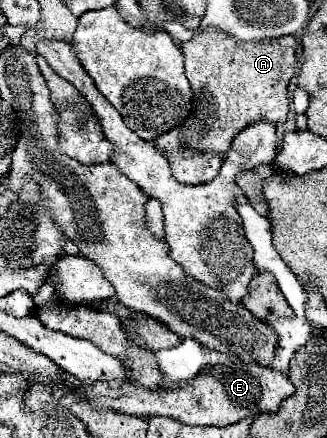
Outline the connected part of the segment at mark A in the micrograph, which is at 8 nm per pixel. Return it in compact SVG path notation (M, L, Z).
M206 26L182 44L186 56L186 78L194 92L194 110L182 126L154 140L160 150L210 150L228 152L232 138L252 122L262 118L284 122L288 114L286 86L296 74L296 38L240 42L232 36Z

